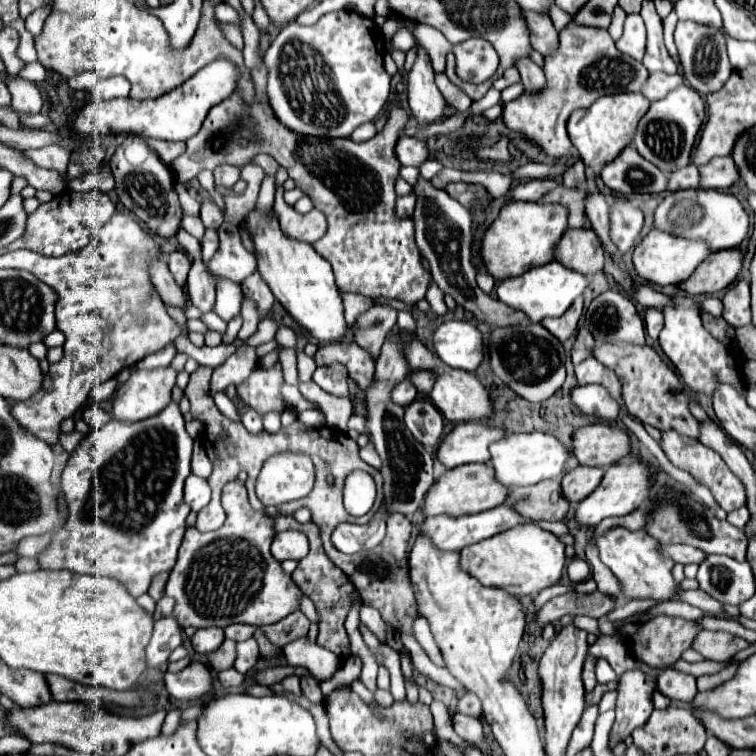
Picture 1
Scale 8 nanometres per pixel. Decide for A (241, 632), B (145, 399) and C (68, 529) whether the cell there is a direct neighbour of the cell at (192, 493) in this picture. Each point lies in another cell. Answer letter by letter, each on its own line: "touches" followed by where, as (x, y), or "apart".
A: apart
B: apart
C: touches (183, 493)

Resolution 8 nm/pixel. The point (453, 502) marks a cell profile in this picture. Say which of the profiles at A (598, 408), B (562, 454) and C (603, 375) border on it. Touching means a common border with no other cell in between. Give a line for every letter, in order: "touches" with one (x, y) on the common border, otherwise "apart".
A: apart
B: touches (497, 477)
C: apart

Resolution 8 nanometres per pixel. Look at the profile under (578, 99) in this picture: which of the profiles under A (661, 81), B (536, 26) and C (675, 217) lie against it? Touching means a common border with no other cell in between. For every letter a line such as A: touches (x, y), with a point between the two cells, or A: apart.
A: touches (644, 82)
B: touches (556, 46)
C: apart

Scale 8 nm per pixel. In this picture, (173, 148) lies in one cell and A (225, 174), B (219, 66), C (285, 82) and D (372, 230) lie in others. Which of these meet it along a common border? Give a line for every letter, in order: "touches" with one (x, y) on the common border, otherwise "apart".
A: apart
B: touches (163, 139)
C: apart
D: touches (181, 153)

